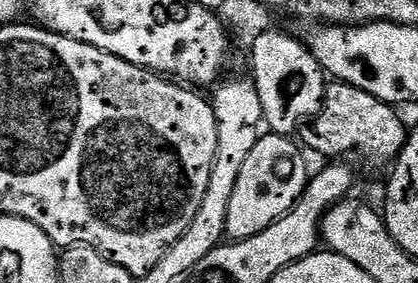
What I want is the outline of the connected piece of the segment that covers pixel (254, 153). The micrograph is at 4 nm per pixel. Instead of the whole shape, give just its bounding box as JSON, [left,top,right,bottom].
[225,133,309,240]

